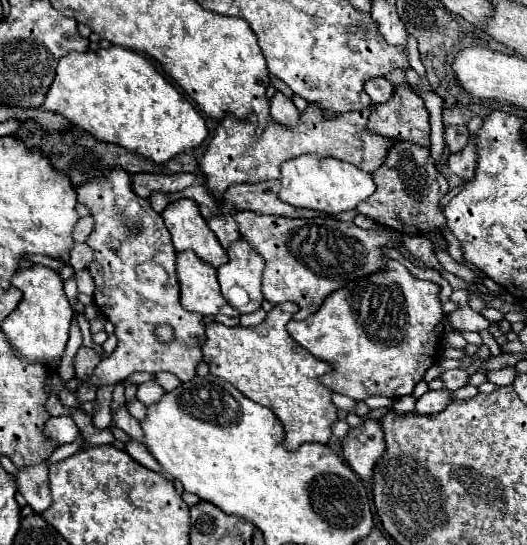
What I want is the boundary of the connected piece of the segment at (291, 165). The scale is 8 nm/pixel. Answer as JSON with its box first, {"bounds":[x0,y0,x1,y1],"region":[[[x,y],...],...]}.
{"bounds":[279,156,375,214],"region":[[[299,156],[287,160],[281,166],[281,190],[279,198],[297,208],[311,208],[329,214],[341,214],[353,210],[361,200],[369,198],[375,192],[371,174],[361,168],[337,160],[337,158],[319,158],[319,156]]]}

